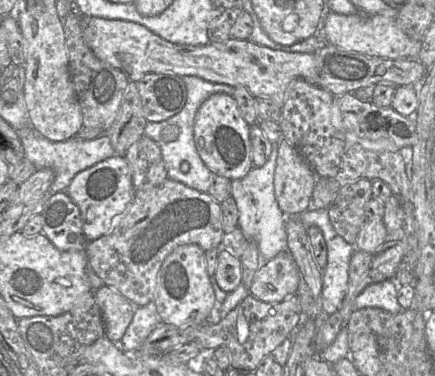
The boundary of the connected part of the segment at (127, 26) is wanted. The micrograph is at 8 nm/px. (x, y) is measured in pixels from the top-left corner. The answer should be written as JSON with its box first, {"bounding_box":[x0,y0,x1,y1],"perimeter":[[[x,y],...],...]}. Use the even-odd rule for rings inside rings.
{"bounding_box":[83,17,319,109],"perimeter":[[[99,17],[84,19],[83,36],[94,55],[120,70],[129,82],[138,82],[147,73],[197,76],[209,82],[243,86],[256,98],[272,99],[281,109],[286,92],[294,80],[303,79],[312,85],[319,84],[314,53],[274,50],[249,39],[229,38],[224,42],[204,46],[174,44],[140,24]]]}

